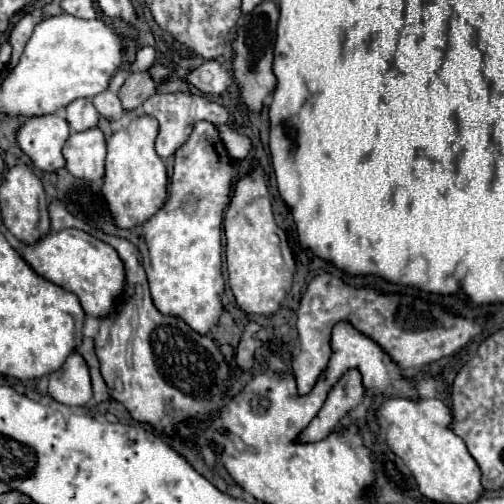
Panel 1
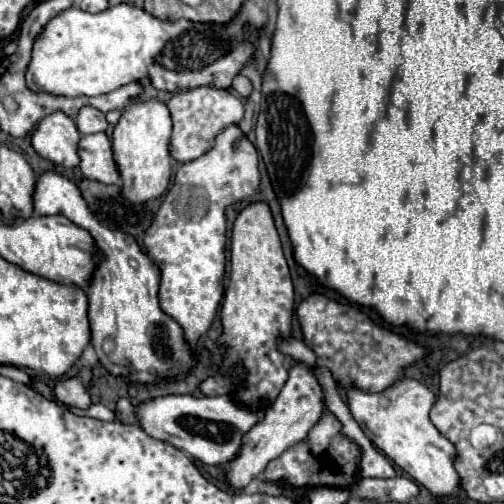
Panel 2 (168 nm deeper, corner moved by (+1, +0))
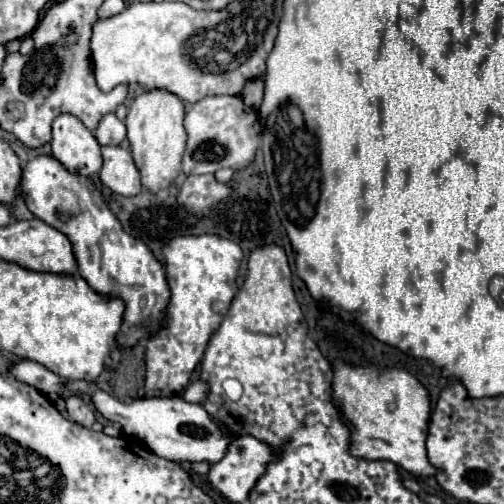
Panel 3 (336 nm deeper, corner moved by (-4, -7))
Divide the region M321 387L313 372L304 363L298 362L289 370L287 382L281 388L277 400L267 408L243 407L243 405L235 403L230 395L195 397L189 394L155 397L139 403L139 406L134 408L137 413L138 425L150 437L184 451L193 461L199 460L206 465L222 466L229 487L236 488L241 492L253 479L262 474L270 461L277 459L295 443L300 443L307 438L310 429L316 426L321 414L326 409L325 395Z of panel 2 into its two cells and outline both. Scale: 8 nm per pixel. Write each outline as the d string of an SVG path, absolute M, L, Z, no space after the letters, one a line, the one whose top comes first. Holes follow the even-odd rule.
M298 362L288 373L288 379L281 388L277 400L271 406L264 408L261 421L255 423L242 438L241 448L237 455L223 467L224 477L229 487L241 492L253 479L262 474L270 461L277 459L281 454L307 438L310 429L316 426L321 414L326 409L325 395L321 384L313 372L304 363Z
M172 394L143 401L134 408L138 425L150 437L184 451L193 461L222 467L237 455L245 433L264 416L264 408L243 407L230 395L195 397Z

